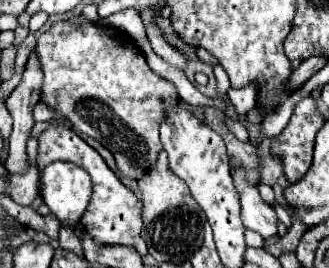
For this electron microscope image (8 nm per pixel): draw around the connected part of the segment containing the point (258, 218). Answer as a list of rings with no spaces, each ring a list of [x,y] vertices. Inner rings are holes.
[[[242,165],[232,169],[232,181],[236,187],[236,193],[240,197],[242,207],[242,223],[246,229],[258,231],[264,239],[272,237],[276,233],[276,213],[274,209],[260,197],[260,191],[256,185],[252,185],[246,177],[246,171]]]

